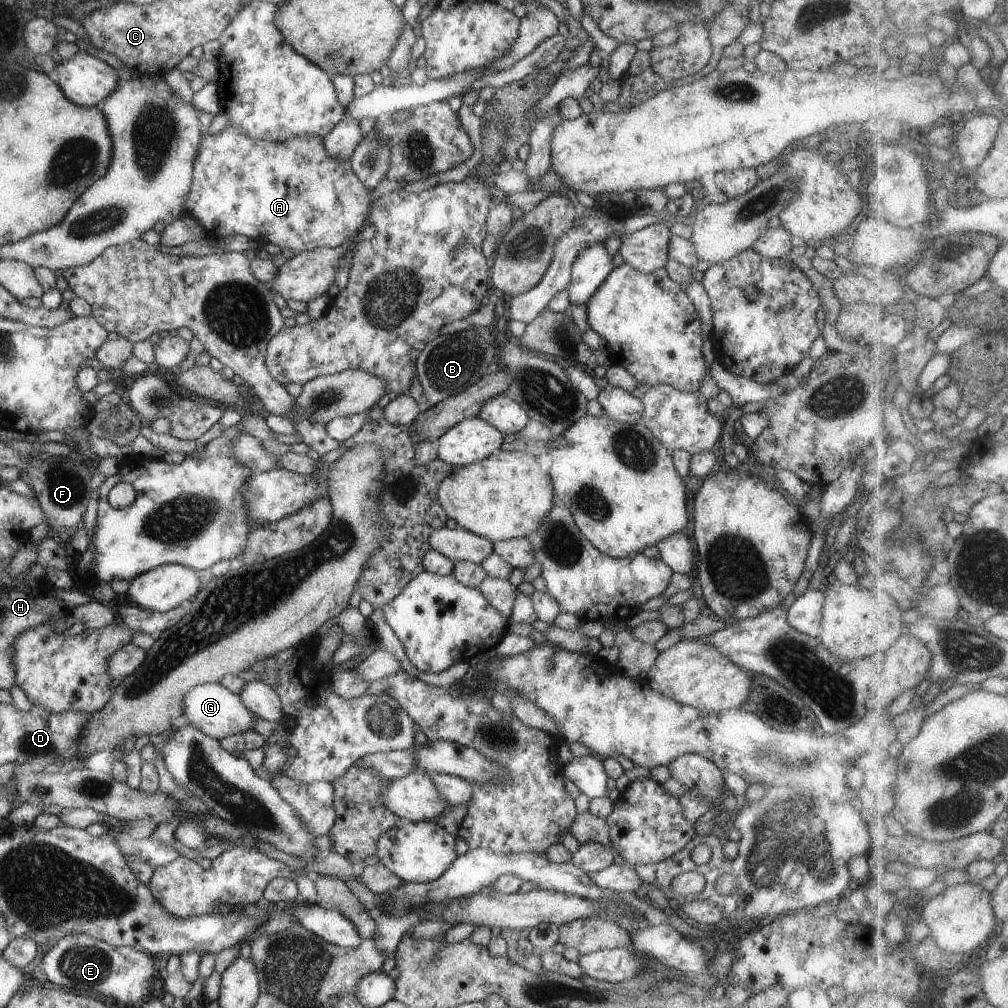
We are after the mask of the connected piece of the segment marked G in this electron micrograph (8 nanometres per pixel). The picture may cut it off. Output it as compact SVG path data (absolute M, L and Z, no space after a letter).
M207 683L194 686L194 688L186 692L186 697L183 700L184 715L182 722L192 724L202 734L206 734L206 736L218 741L228 736L251 732L254 730L255 720L259 720L242 704L240 696L233 694L220 684Z

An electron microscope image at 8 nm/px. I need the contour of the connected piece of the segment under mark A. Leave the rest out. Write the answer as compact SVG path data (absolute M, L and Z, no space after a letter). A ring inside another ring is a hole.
M227 126L216 134L203 136L194 160L193 176L183 213L194 216L209 238L216 241L242 235L258 242L261 247L289 248L294 253L355 243L358 232L368 225L374 200L372 191L354 175L349 162L340 162L326 152L320 136L298 136L286 142L274 142L248 138L238 132L238 128Z

